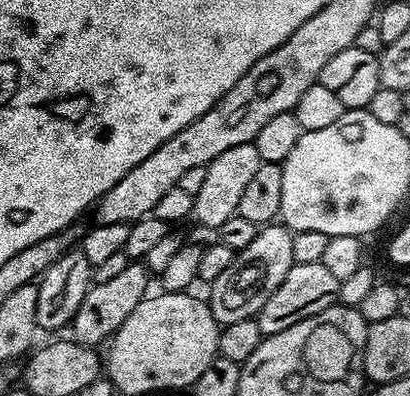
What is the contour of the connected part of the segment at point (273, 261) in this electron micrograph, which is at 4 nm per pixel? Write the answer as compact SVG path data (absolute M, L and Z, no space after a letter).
M285 225L263 226L258 235L252 237L250 244L235 254L232 265L228 265L228 269L224 269L224 273L220 273L220 277L216 277L216 281L209 284L208 306L214 320L219 325L225 325L232 321L255 318L260 309L264 309L268 297L272 297L272 293L280 289L280 281L288 277L288 269L294 264L290 228Z

